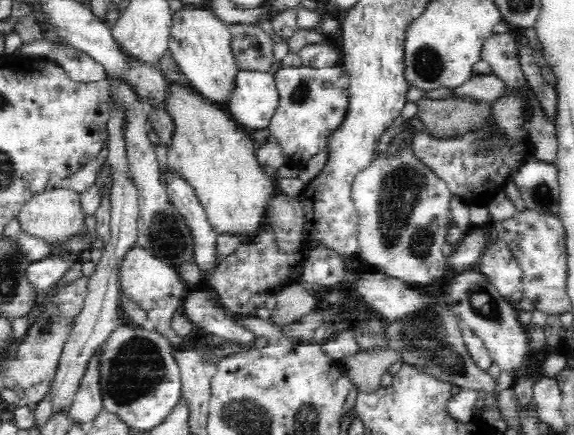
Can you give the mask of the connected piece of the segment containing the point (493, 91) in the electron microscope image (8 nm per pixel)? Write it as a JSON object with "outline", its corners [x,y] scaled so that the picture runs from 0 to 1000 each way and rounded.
{"outline":[[[859,163],[845,170],[824,170],[803,198],[789,205],[789,218],[817,218],[828,232],[869,230],[883,216],[885,198],[876,182],[869,182]]]}

